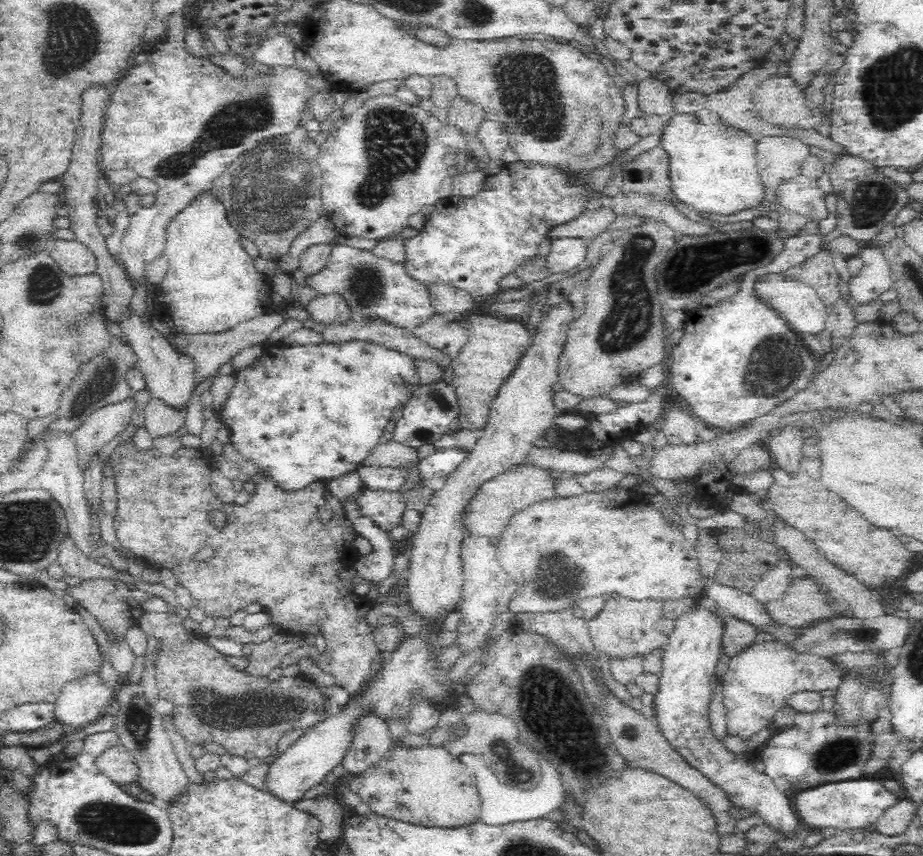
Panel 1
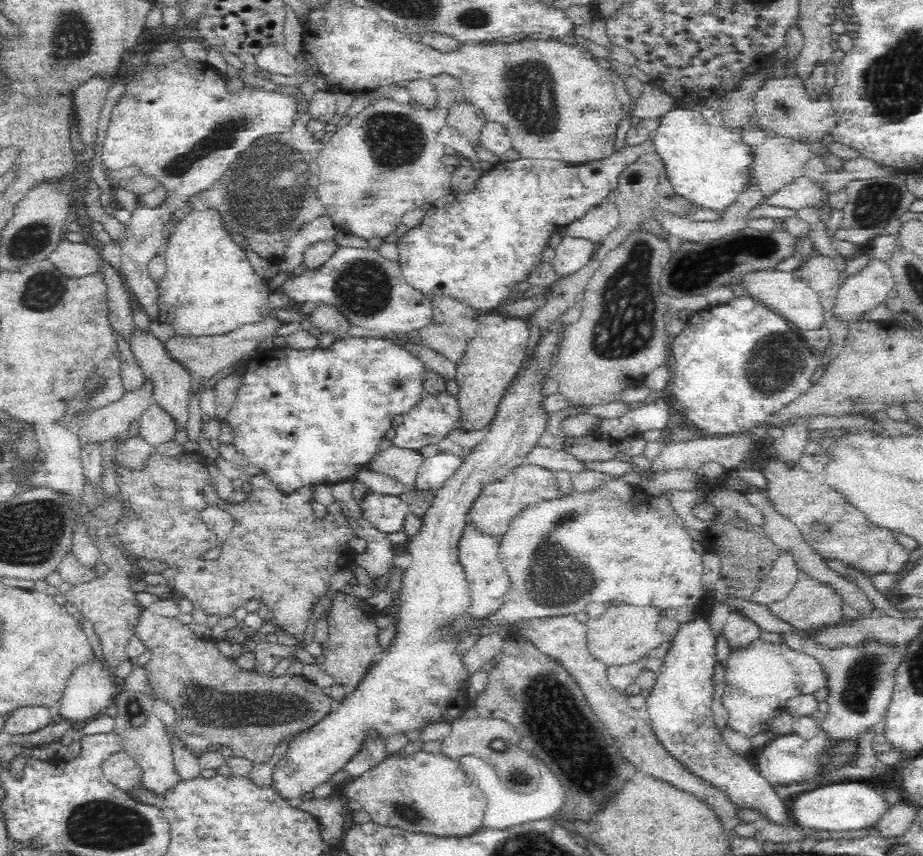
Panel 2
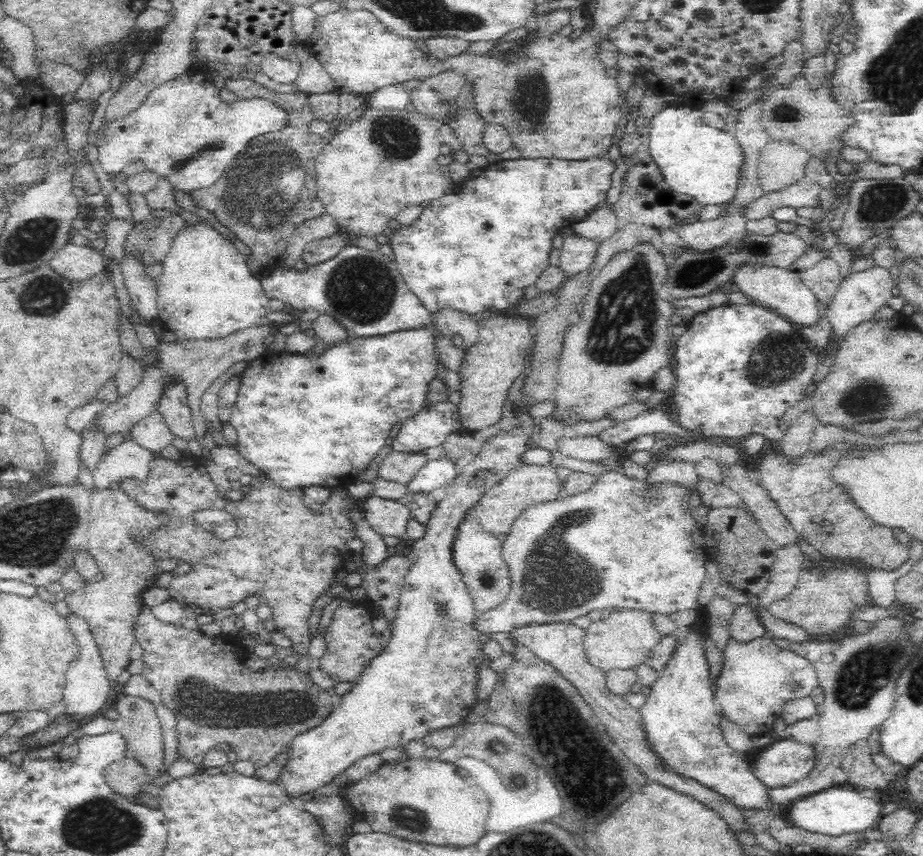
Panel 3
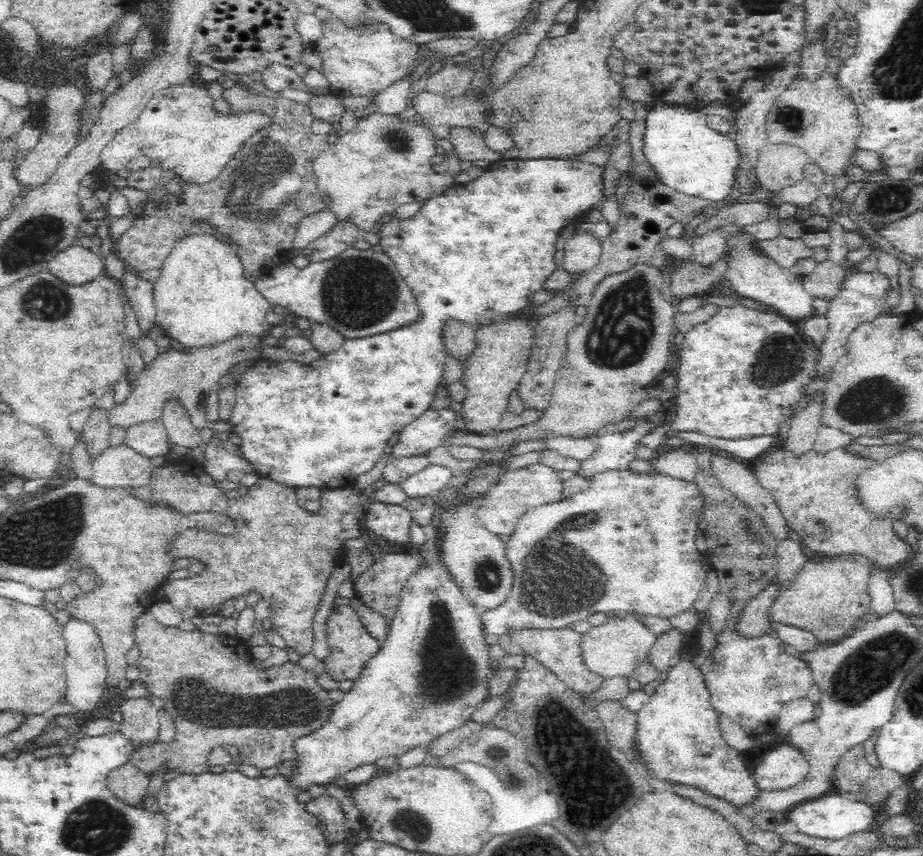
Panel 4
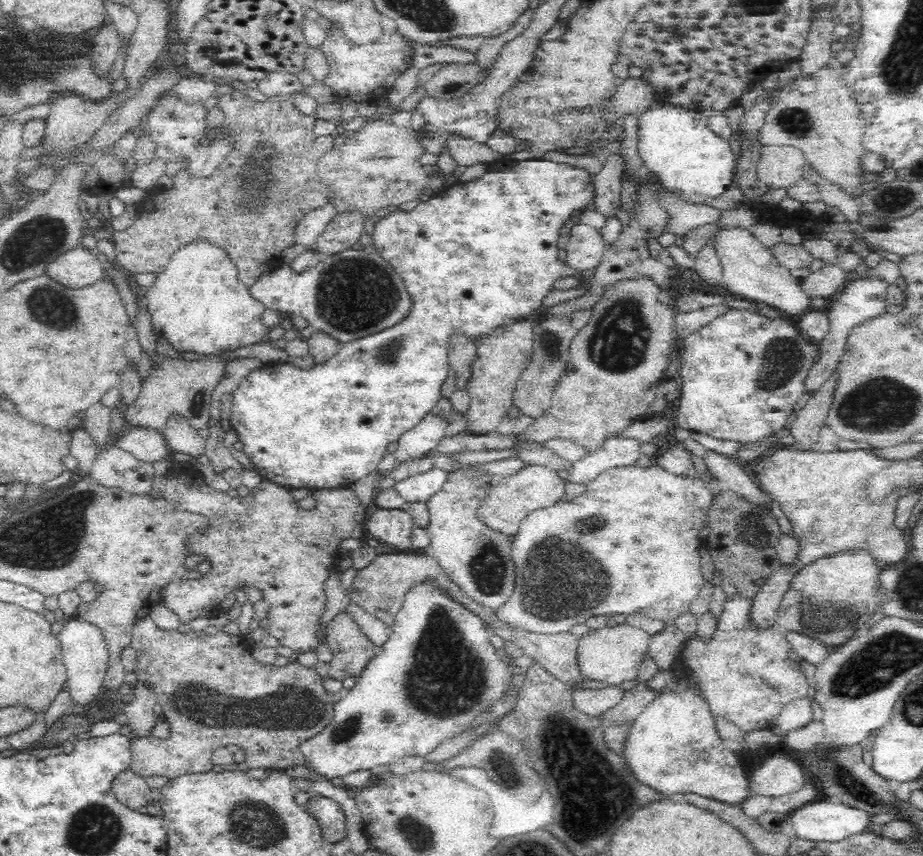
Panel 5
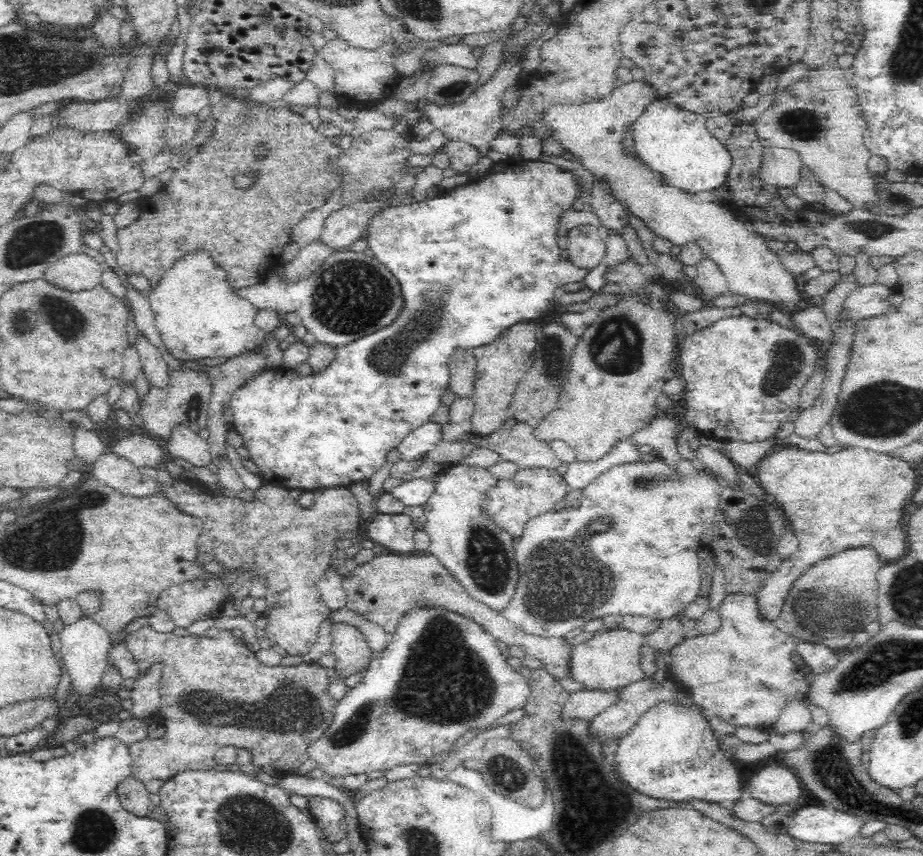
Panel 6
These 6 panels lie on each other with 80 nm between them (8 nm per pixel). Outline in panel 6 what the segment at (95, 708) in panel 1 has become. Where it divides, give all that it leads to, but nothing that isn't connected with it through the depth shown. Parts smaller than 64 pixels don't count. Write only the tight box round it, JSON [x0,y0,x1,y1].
[59,617,111,696]

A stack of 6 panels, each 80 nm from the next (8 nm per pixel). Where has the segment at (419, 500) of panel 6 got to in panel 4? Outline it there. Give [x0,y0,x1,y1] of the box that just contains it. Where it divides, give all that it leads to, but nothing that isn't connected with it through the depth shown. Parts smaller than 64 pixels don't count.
[402,464,454,498]

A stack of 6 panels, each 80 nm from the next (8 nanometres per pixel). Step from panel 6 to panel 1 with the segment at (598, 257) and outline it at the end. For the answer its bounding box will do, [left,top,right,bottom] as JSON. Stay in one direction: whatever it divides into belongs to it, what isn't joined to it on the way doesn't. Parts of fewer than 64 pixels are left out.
[545,238,588,274]

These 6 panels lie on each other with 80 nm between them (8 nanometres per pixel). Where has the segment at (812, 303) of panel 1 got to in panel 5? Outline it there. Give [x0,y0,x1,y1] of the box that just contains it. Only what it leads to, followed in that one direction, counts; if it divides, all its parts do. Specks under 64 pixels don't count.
[714,226,813,316]

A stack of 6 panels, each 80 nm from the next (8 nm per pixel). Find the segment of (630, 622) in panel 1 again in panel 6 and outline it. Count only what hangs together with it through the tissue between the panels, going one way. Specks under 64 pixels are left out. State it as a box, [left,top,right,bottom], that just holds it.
[570,627,646,691]

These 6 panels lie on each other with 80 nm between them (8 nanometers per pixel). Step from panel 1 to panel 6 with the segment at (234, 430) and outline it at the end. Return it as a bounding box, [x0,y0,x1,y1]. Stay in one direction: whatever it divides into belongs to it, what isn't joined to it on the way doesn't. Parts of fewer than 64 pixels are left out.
[229,159,590,492]

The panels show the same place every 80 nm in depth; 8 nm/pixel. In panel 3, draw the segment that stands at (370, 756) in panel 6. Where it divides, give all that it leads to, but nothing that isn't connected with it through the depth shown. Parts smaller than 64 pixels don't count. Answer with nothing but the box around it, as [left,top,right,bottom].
[276,402,540,798]

